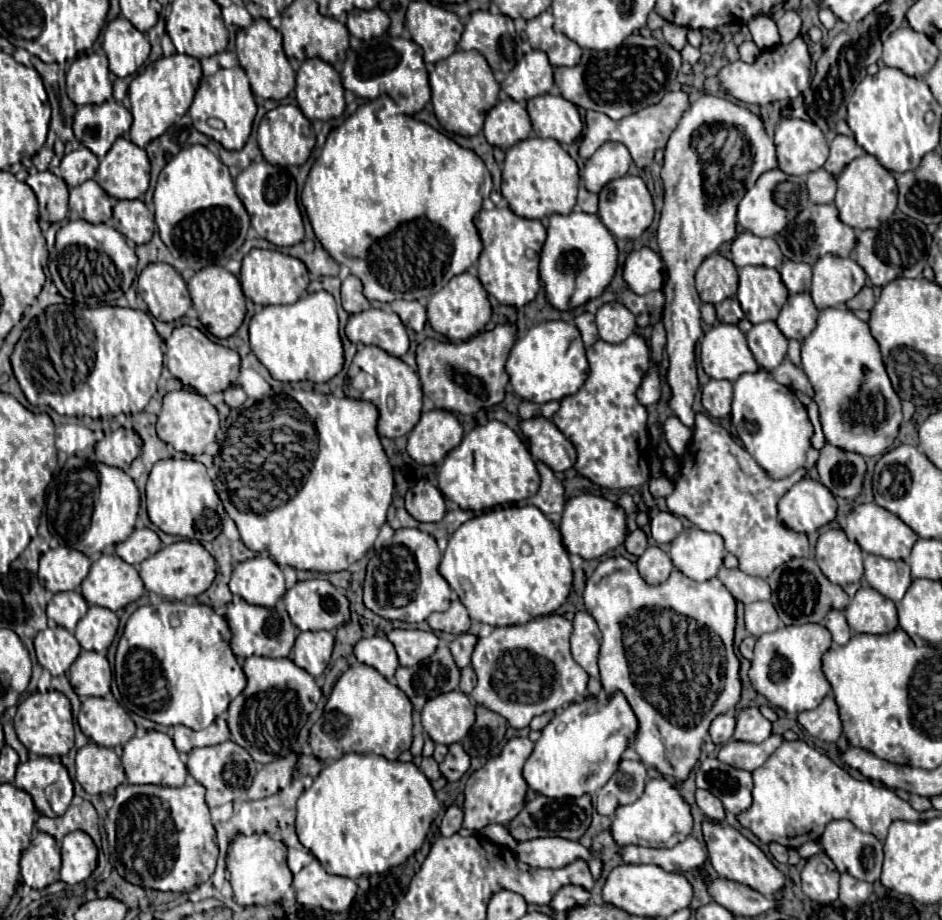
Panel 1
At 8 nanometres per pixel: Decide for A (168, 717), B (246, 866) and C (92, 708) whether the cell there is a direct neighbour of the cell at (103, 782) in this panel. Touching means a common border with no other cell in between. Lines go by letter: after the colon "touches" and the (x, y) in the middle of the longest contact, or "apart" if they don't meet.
A: apart
B: apart
C: touches (101, 745)

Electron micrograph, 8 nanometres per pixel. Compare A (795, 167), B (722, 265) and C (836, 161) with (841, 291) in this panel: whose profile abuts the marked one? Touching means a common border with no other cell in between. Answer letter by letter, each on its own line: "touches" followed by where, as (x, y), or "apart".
A: apart
B: apart
C: apart

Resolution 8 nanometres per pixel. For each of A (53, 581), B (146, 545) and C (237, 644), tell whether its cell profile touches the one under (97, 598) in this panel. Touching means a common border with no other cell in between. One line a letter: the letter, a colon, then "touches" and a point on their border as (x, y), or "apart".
A: touches (87, 574)
B: touches (125, 560)
C: apart

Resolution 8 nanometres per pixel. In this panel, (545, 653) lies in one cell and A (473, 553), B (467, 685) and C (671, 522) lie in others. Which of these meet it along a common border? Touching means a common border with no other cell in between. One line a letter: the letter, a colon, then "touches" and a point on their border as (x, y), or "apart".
A: touches (523, 623)
B: touches (476, 679)
C: apart

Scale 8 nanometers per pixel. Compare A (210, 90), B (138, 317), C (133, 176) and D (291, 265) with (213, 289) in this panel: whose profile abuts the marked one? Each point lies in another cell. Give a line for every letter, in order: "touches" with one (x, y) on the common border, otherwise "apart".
A: apart
B: apart
C: apart
D: touches (242, 290)

